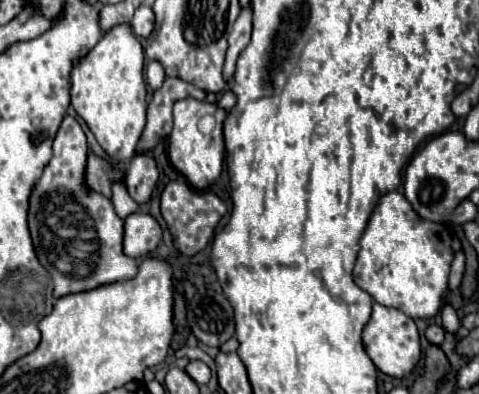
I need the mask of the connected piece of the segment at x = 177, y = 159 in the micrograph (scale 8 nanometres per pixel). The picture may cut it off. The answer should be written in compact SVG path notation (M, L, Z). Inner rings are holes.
M193 97L181 99L175 103L173 107L173 131L169 135L169 159L175 165L175 169L179 169L187 181L193 187L209 187L223 169L223 121L227 117L227 111L221 109L217 103L207 103L207 101L199 101ZM211 115L215 119L215 127L209 133L203 133L199 129L199 121L201 117Z

